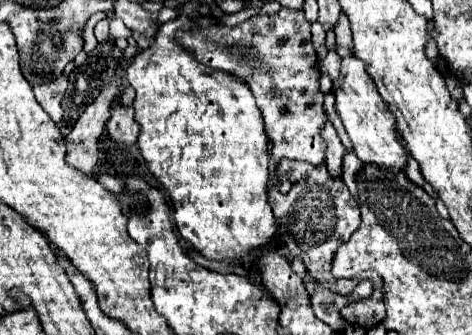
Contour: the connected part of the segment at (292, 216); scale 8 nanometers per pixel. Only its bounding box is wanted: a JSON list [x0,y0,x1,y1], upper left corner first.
[270,163,360,293]

